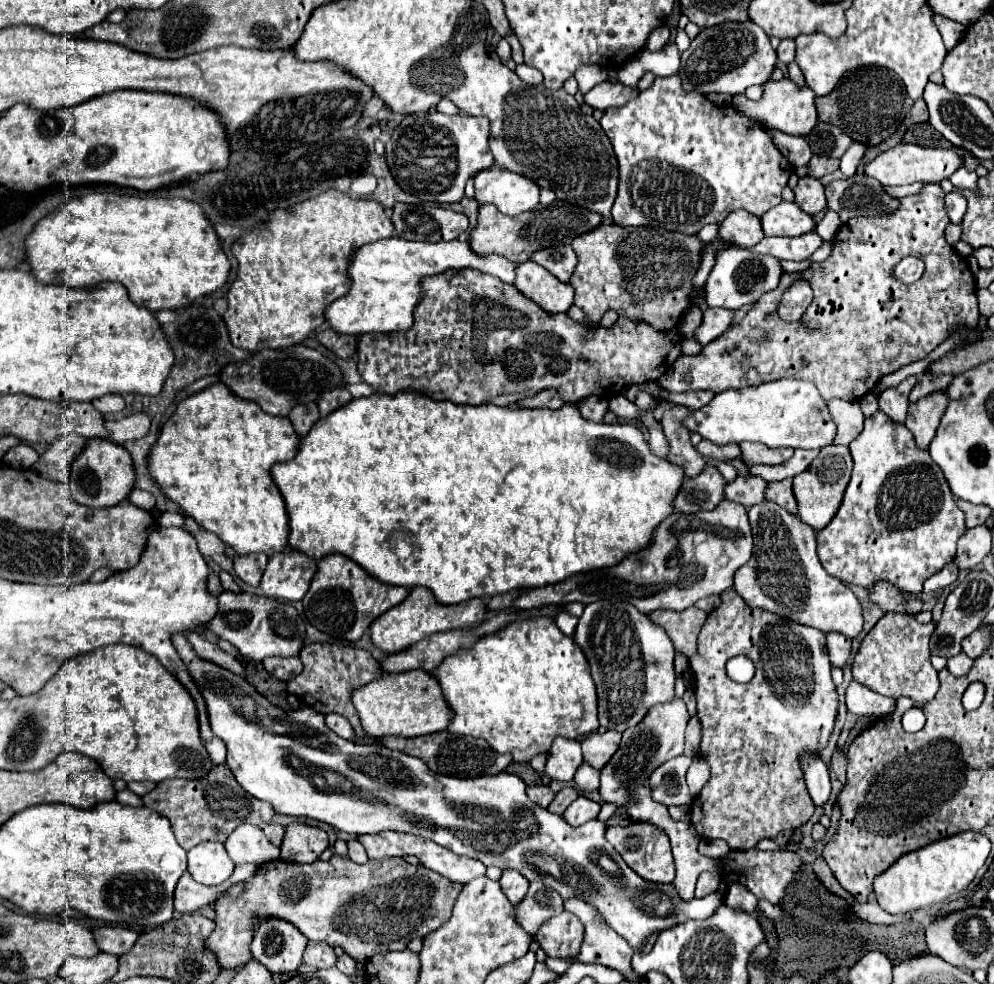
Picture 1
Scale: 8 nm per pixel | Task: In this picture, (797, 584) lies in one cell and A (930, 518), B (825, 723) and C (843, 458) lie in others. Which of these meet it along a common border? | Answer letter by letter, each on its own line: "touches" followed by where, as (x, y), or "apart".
A: touches (822, 564)
B: touches (776, 613)
C: touches (806, 523)

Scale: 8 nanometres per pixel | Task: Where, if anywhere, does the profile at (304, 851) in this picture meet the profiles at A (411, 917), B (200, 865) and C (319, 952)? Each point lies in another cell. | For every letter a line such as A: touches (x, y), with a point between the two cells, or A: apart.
A: touches (298, 863)
B: apart
C: apart

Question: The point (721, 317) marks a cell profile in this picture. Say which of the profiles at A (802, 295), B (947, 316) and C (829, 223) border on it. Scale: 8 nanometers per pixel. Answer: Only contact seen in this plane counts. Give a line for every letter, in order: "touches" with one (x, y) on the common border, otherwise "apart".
A: apart
B: touches (719, 335)
C: apart

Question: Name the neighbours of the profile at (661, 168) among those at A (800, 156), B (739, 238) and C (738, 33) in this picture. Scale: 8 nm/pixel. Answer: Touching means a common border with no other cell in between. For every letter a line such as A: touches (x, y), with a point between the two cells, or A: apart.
A: touches (779, 149)
B: touches (739, 209)
C: touches (690, 90)

